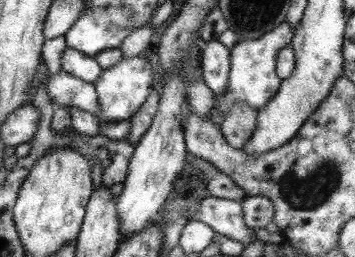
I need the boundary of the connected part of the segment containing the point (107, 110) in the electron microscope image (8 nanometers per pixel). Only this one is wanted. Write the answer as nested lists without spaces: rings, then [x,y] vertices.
[[[122,57],[112,67],[103,70],[92,84],[97,93],[98,119],[113,122],[129,120],[152,90],[152,67],[143,57]]]

